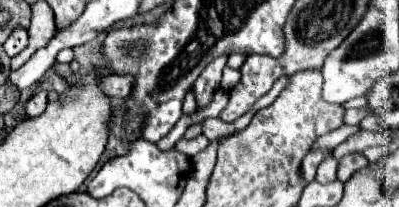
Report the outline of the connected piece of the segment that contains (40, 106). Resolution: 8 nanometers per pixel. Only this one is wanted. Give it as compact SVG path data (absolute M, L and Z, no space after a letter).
M40 90L40 92L36 92L36 94L28 100L28 104L26 104L26 114L28 114L30 118L36 118L36 116L40 116L40 114L46 110L46 104L48 104L48 92Z

